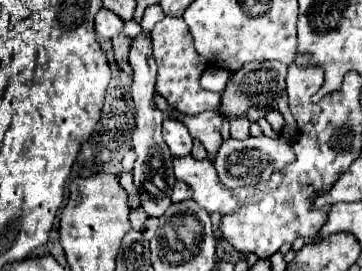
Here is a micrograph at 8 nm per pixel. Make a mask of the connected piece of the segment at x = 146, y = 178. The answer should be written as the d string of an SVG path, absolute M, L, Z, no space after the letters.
M142 30L138 36L132 38L130 44L130 54L128 60L132 64L132 100L136 108L136 128L132 134L132 144L136 152L136 162L134 162L134 184L140 188L140 200L142 208L148 216L160 218L166 208L172 204L172 188L174 188L174 170L172 170L172 152L168 152L168 146L162 138L162 120L164 112L160 112L154 104L154 82L156 82L156 62L152 56L152 32Z

